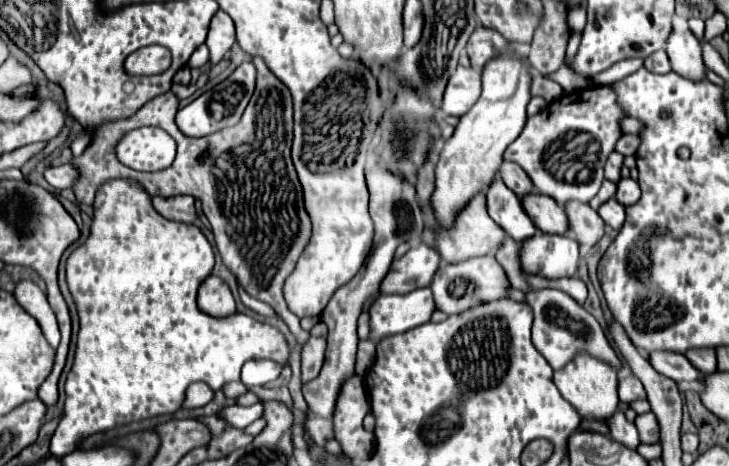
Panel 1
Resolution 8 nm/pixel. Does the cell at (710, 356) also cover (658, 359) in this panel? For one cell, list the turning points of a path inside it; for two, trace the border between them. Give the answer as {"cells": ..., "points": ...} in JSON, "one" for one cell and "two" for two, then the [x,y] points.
{"cells":"two","points":[[685,354],[685,358],[688,359],[688,361],[690,361],[690,363],[692,363],[692,365],[696,367],[698,371],[701,371],[704,375]]}

